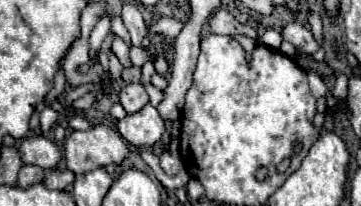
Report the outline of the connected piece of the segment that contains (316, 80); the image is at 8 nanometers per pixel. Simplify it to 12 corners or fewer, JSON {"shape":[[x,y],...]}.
{"shape":[[314,71],[307,77],[311,93],[321,98],[329,91],[323,78]]}

